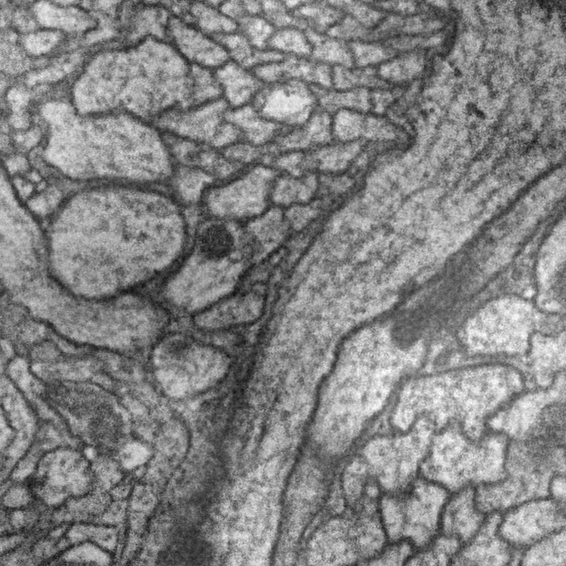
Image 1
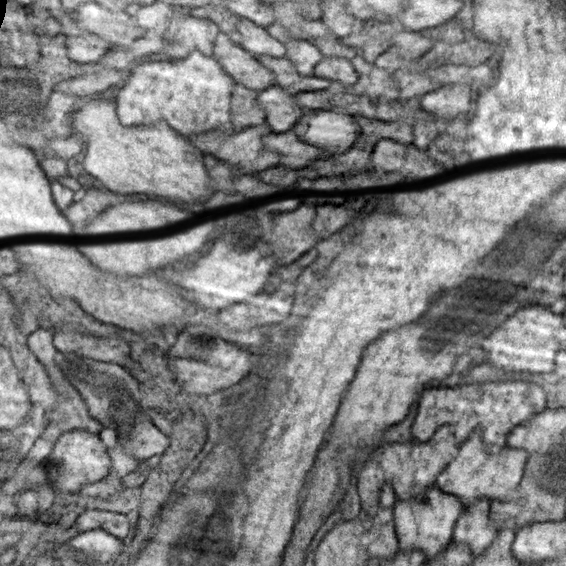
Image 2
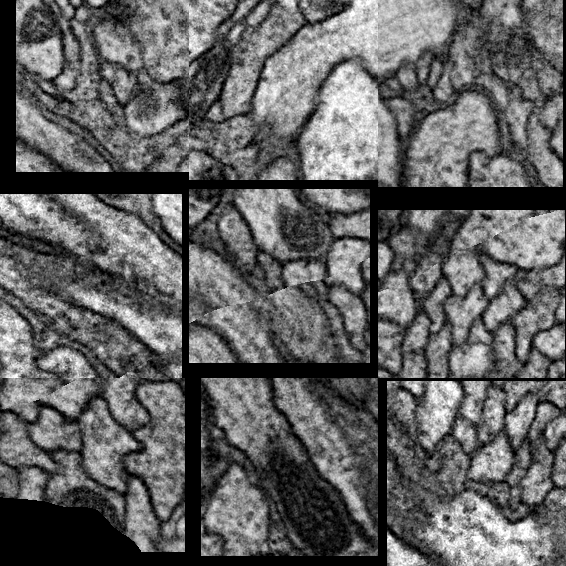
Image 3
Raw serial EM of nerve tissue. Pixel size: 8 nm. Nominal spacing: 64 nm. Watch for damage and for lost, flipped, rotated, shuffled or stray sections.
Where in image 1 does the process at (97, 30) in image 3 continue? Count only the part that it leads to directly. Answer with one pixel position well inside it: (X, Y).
(61, 474)

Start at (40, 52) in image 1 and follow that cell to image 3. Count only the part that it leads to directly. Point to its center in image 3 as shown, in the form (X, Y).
(553, 107)

